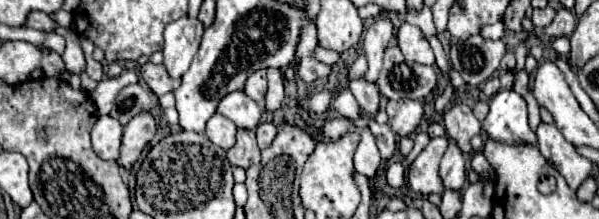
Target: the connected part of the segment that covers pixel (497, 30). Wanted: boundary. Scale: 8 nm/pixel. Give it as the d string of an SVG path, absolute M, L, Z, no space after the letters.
M499 22L499 24L493 24L493 26L483 28L483 30L481 30L481 36L483 36L483 38L491 38L491 40L499 40L499 38L503 38L505 30L507 30L505 24Z

